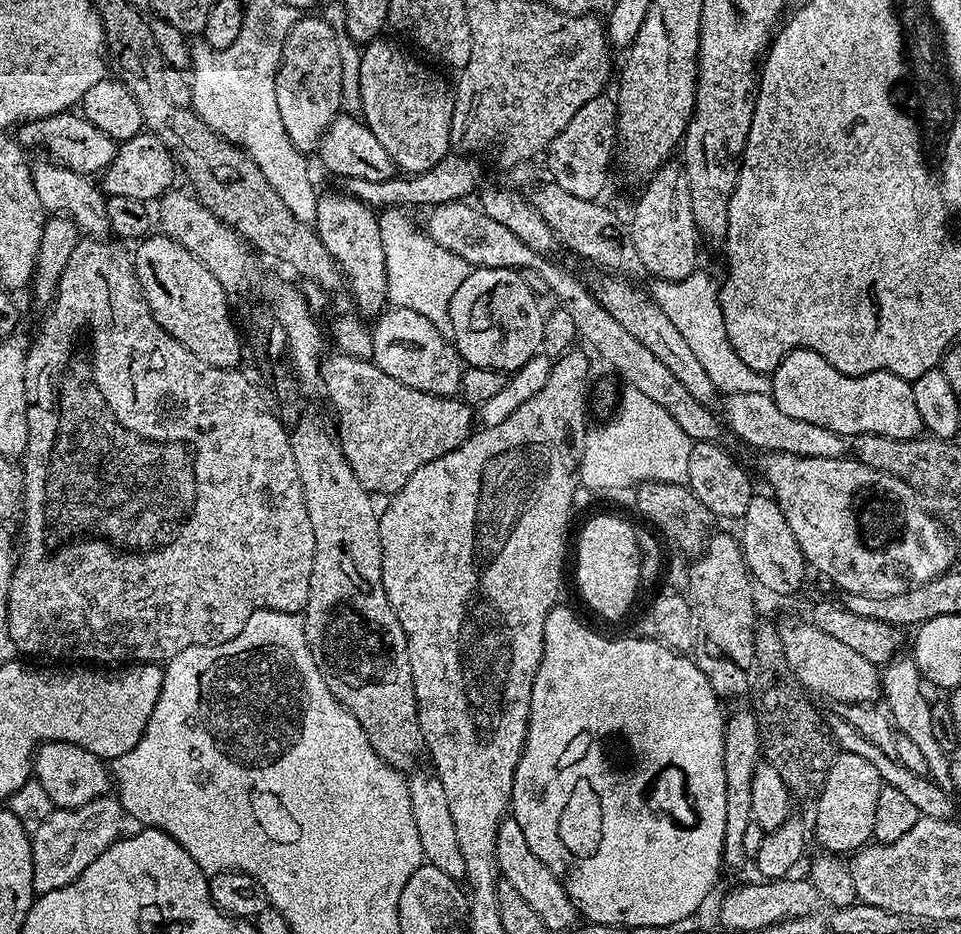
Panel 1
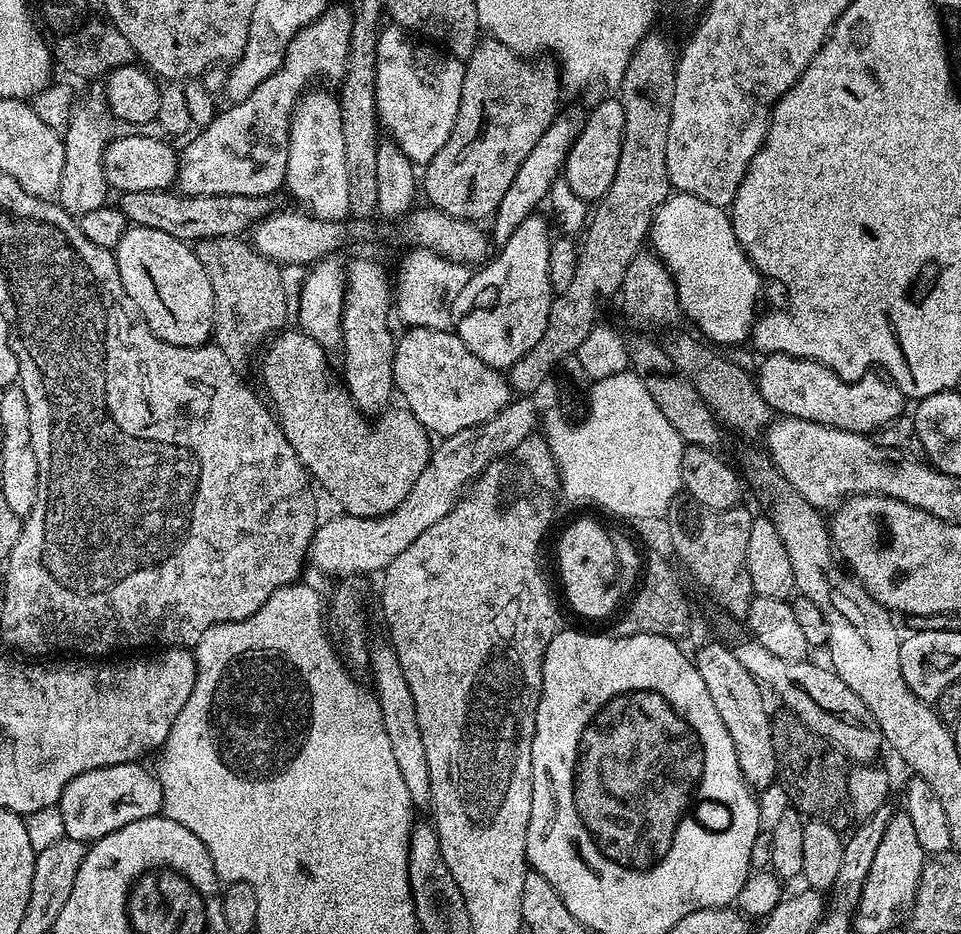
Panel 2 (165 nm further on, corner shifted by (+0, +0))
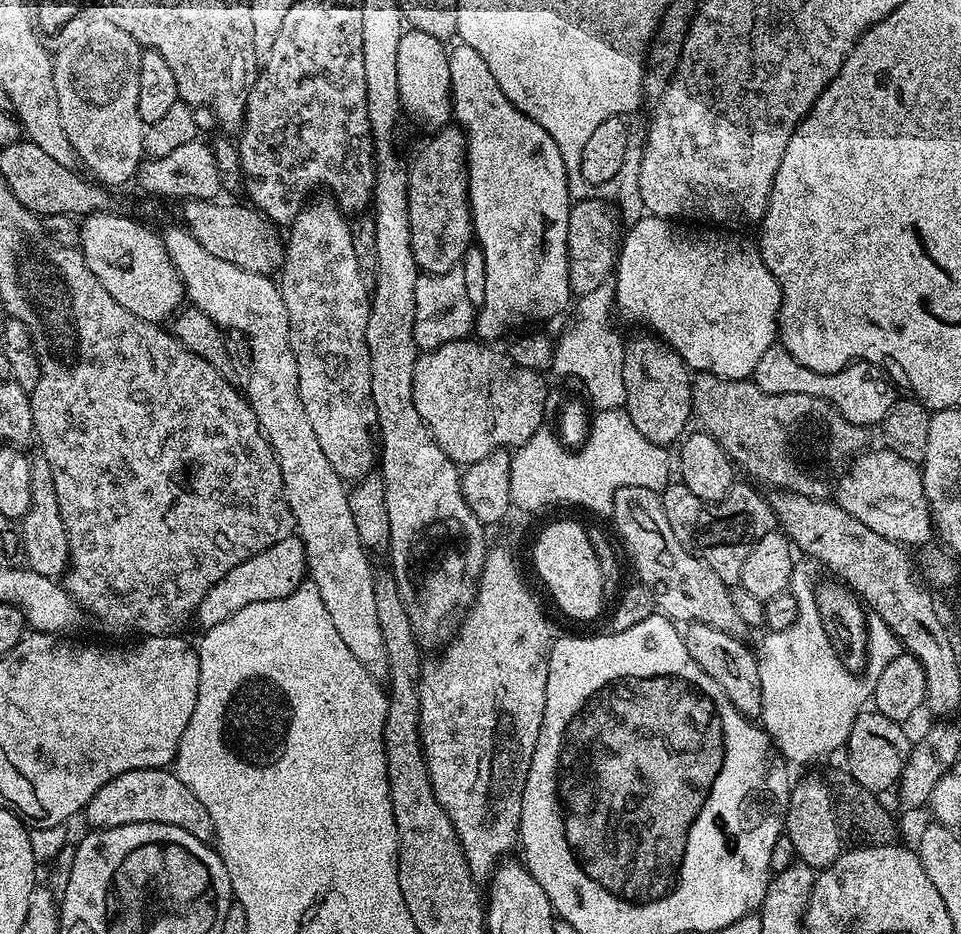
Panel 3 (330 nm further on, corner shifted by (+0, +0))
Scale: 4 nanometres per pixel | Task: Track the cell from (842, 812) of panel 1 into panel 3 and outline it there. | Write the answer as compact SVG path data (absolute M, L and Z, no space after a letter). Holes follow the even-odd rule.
M862 710L848 735L846 771L866 790L884 794L887 788L895 789L900 782L905 760L913 747L908 741L908 732L901 721L886 718L886 714L875 710Z

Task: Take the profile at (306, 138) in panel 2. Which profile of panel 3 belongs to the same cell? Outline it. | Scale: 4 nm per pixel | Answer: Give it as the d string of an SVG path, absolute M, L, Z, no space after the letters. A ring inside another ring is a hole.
M320 200L317 204L315 202L305 204L287 229L287 232L289 232L288 236L286 232L284 267L278 273L278 287L282 294L282 302L286 302L286 314L290 326L288 337L298 366L298 390L302 398L302 406L306 410L306 418L310 418L310 426L314 426L314 435L318 438L318 446L322 446L322 454L326 454L330 466L334 466L334 474L338 474L340 479L345 482L359 482L365 476L373 475L374 465L378 460L378 452L374 447L374 429L377 427L376 407L370 390L370 350L366 346L366 322L368 321L370 288L369 285L364 285L365 273L360 271L358 258L354 258L354 238L352 237L351 223L346 219L345 213L336 207L335 203L325 200Z

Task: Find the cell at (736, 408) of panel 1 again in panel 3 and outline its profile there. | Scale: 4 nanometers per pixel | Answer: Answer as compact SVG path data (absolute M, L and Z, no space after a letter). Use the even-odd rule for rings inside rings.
M883 446L877 448L877 452L859 453L843 469L844 477L836 488L835 503L846 510L846 514L854 514L858 522L870 526L874 534L882 534L882 538L890 538L901 546L926 543L931 536L933 539L934 525L921 469Z

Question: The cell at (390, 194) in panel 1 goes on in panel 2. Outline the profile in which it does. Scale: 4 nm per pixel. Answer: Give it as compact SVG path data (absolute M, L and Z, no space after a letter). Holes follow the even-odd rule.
M163 188L125 192L119 199L118 207L125 215L129 225L162 230L162 234L170 234L185 242L213 240L223 236L243 237L245 233L255 228L258 221L272 215L278 208L275 195L210 194L209 196L186 196L179 190L165 190Z

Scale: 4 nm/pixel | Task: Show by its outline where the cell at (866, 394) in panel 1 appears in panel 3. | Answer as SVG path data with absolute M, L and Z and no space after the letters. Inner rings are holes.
M777 342L762 354L758 366L754 366L751 379L758 387L766 390L766 394L810 394L814 398L822 398L835 406L851 424L869 426L879 425L886 418L898 399L896 388L884 377L885 369L879 364L857 362L848 364L840 372L834 374L818 374L810 370L810 366L802 366L784 349L783 344Z

